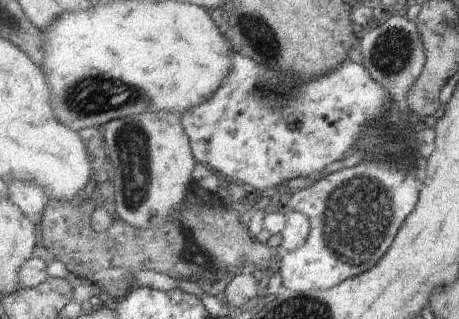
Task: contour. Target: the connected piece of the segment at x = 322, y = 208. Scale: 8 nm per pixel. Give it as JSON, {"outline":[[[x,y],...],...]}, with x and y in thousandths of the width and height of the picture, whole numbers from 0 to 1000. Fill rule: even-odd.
{"outline":[[[786,505],[763,530],[723,539],[673,589],[649,592],[623,621],[621,649],[673,680],[678,727],[671,755],[643,790],[623,793],[612,812],[612,887],[623,906],[651,915],[717,909],[749,878],[784,865],[824,831],[858,762],[876,699],[902,661],[915,611],[915,561],[898,508]]]}

